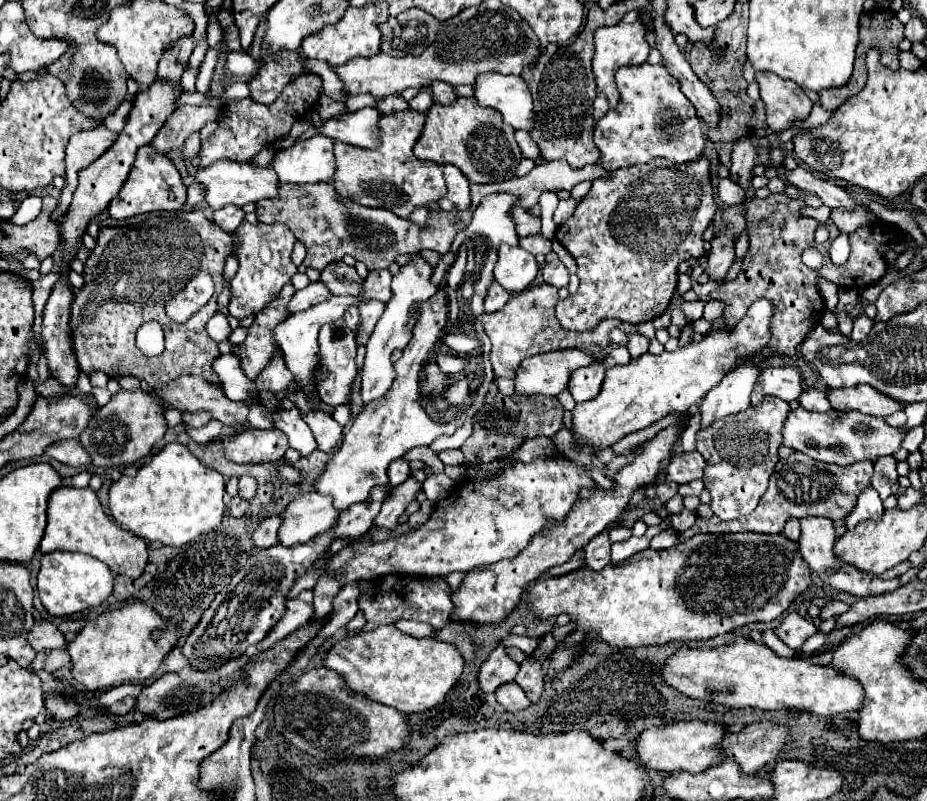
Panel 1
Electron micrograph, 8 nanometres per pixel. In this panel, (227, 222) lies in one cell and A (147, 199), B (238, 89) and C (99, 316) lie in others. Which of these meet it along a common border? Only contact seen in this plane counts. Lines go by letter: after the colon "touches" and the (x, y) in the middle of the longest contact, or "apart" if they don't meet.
A: apart
B: apart
C: touches (219, 227)

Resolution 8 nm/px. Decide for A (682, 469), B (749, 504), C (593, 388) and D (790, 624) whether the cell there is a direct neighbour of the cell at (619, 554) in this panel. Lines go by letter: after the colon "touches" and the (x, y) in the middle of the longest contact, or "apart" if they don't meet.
A: apart
B: apart
C: apart
D: apart

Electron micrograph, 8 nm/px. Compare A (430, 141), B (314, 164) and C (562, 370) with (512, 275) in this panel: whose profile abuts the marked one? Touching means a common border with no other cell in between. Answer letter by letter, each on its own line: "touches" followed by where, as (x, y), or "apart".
A: apart
B: apart
C: apart

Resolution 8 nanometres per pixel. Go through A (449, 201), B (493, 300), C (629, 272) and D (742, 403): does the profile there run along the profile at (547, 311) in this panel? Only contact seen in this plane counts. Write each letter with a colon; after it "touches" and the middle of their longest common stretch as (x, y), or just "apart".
A: apart
B: touches (501, 308)
C: touches (593, 328)
D: apart

